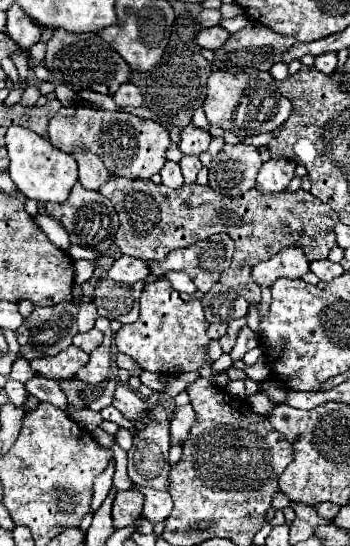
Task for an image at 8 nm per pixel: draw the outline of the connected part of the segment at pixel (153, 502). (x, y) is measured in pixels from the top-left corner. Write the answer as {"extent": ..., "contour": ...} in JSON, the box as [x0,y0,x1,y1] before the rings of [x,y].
{"extent":[141,490,173,522],"contour":[[[141,490],[145,494],[145,506],[143,516],[151,522],[163,522],[169,518],[173,510],[173,498],[169,492],[157,492],[157,490]]]}

